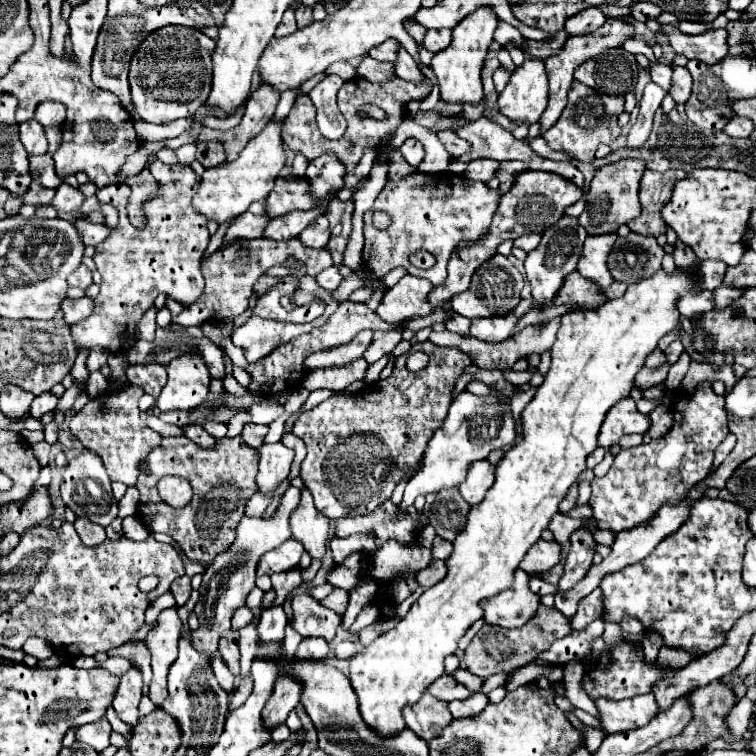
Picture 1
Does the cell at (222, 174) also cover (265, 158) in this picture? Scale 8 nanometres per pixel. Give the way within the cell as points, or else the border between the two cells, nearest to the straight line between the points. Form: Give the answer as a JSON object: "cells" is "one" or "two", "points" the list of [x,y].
{"cells":"one","points":[[244,172]]}

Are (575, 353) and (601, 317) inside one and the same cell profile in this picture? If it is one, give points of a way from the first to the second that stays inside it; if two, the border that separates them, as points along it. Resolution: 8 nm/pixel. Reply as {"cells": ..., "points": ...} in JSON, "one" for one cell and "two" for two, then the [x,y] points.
{"cells":"one","points":[[591,337]]}

